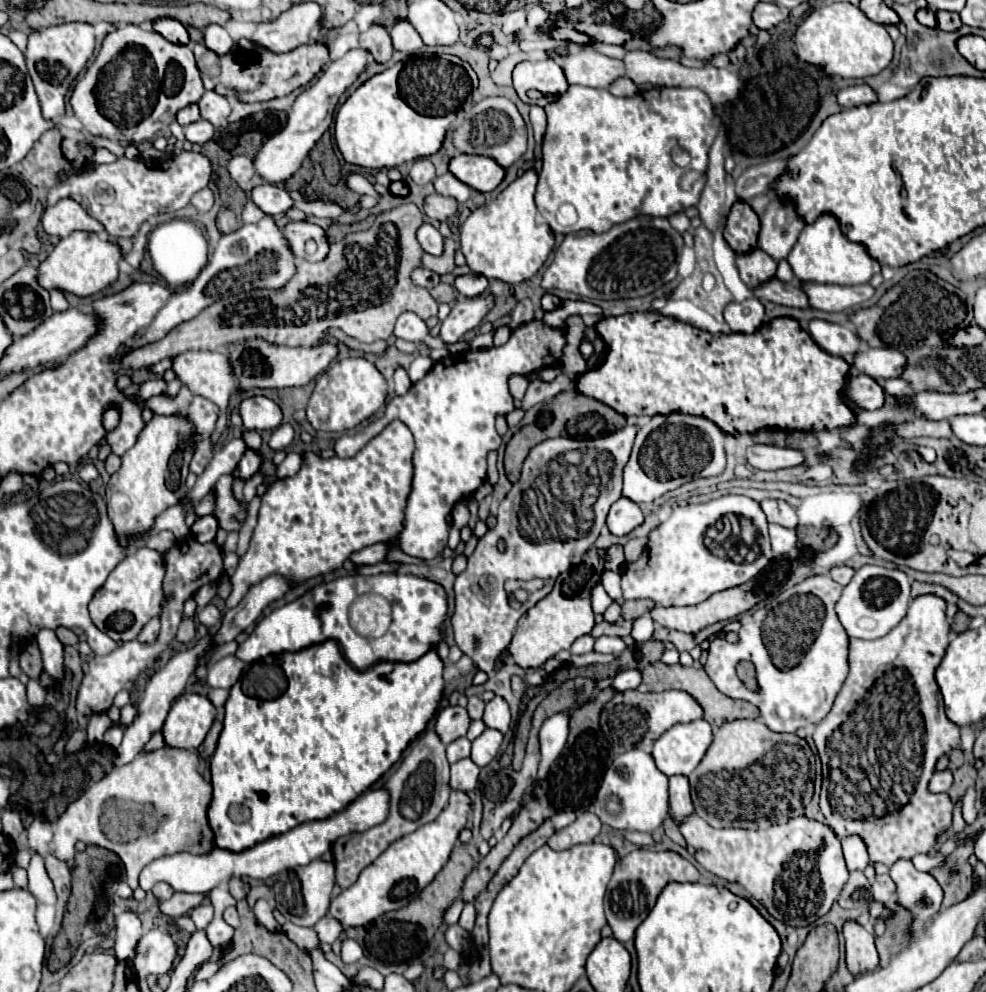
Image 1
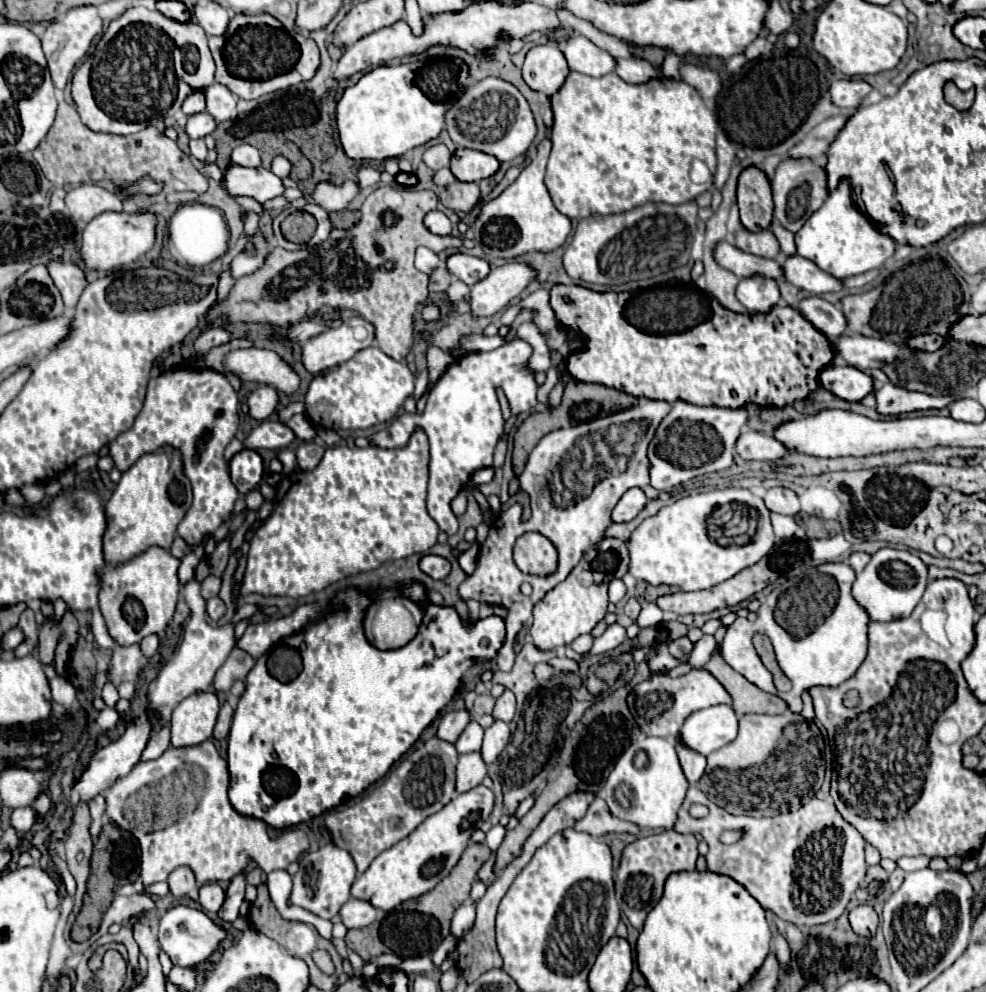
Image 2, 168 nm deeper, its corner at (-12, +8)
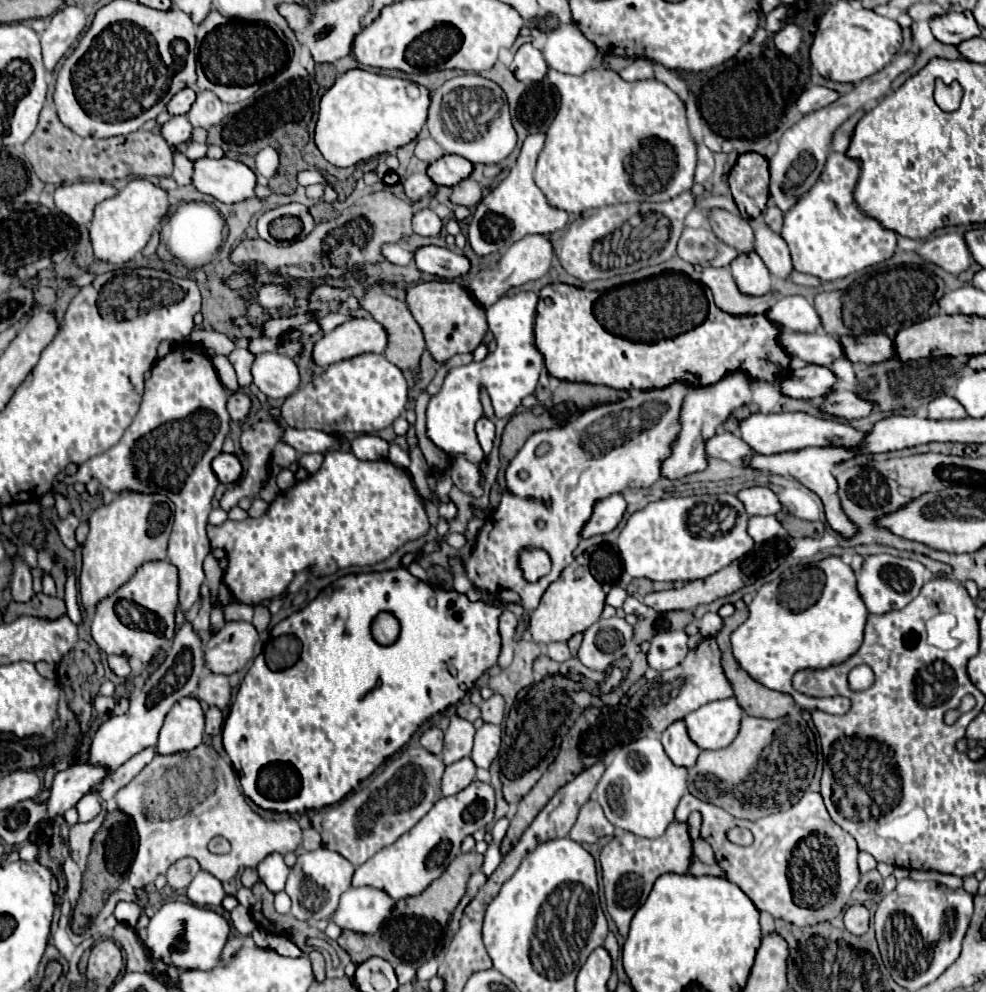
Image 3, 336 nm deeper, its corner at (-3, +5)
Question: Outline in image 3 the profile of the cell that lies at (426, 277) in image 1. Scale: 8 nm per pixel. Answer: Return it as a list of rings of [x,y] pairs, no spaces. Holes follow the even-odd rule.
[[[383,244],[381,246],[381,254],[385,260],[389,260],[391,264],[401,264],[407,266],[413,262],[413,252],[403,250],[399,244]]]

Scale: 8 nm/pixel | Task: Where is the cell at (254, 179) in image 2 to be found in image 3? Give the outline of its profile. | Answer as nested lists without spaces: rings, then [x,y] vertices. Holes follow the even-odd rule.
[[[227,156],[221,160],[199,158],[193,162],[193,186],[211,194],[219,202],[233,204],[255,196],[255,172],[241,162],[235,162]]]

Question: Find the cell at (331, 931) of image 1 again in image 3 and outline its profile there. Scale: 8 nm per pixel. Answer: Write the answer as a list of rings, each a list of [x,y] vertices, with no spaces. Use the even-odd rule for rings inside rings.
[[[351,886],[347,892],[341,894],[339,906],[331,916],[331,922],[351,932],[373,934],[391,916],[393,908],[395,900],[387,892],[369,886]]]

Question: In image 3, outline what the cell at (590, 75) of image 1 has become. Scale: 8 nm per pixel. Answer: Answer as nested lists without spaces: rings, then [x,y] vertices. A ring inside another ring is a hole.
[[[573,22],[549,30],[547,33],[536,27],[531,31],[531,35],[541,42],[542,38],[547,38],[545,44],[536,45],[545,56],[548,70],[579,76],[593,66],[593,58],[597,56],[597,46],[589,42]]]

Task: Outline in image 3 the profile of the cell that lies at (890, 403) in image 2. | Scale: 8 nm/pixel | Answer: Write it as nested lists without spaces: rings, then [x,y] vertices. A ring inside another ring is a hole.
[[[833,390],[829,396],[819,404],[819,408],[829,414],[829,416],[839,416],[839,418],[863,418],[873,410],[873,402],[861,400],[853,392],[841,392]]]

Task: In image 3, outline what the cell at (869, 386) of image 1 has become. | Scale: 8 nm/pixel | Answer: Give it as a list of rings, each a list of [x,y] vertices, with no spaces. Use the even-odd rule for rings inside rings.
[[[817,364],[791,370],[789,376],[783,376],[781,380],[777,380],[781,394],[791,396],[791,398],[801,398],[801,400],[819,398],[819,396],[829,394],[833,382],[835,382],[833,372]]]

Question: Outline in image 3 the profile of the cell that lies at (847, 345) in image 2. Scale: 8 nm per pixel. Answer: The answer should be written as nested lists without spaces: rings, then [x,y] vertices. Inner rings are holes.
[[[822,327],[813,334],[786,334],[785,330],[781,330],[777,342],[785,348],[785,352],[789,352],[791,358],[801,358],[807,364],[829,366],[833,360],[843,356],[839,342],[825,334]]]

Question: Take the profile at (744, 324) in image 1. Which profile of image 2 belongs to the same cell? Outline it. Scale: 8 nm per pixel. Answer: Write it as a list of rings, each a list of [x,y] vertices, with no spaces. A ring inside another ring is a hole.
[[[748,277],[740,281],[736,297],[750,313],[768,313],[778,303],[780,291],[772,279]]]

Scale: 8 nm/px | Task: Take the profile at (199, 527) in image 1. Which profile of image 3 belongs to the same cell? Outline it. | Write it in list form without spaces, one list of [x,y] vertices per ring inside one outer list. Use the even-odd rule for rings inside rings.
[[[219,454],[217,458],[213,458],[213,464],[211,464],[215,476],[219,478],[219,482],[223,484],[229,484],[229,482],[235,482],[239,476],[241,476],[241,462],[235,454]]]

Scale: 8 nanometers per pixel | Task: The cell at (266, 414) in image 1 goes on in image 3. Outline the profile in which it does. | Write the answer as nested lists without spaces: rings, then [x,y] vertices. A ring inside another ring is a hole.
[[[239,390],[239,392],[231,392],[229,394],[229,398],[227,398],[227,412],[229,412],[231,420],[235,420],[235,422],[245,420],[249,410],[251,410],[251,400],[249,400],[249,396],[245,392]]]

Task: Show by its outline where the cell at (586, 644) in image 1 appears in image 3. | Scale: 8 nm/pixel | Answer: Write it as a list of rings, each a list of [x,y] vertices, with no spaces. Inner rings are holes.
[[[551,642],[551,644],[547,644],[547,646],[545,646],[545,654],[547,654],[551,660],[555,660],[555,662],[565,662],[565,660],[571,658],[569,648],[567,648],[565,642]]]

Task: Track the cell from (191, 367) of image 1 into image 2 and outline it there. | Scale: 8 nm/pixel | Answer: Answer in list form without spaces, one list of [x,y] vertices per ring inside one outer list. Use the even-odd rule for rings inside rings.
[[[234,349],[224,357],[224,375],[232,373],[240,381],[258,381],[284,393],[298,389],[298,375],[274,353],[266,349]]]

